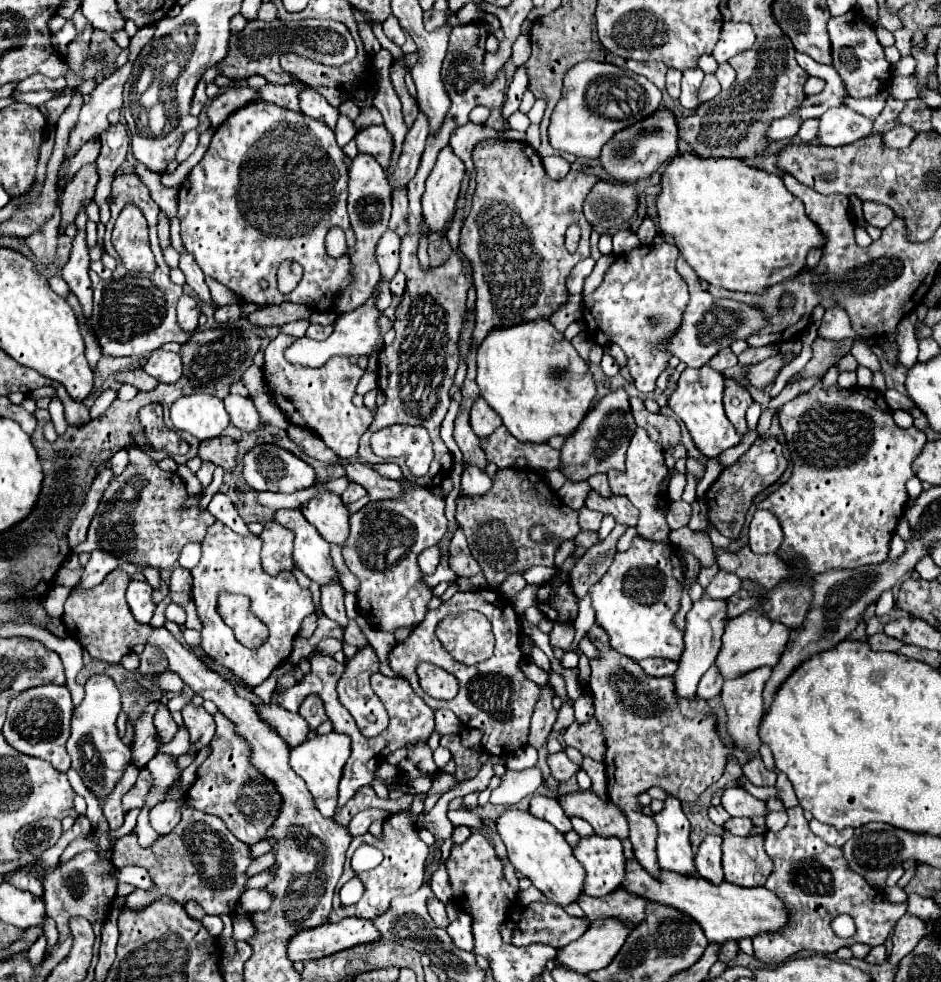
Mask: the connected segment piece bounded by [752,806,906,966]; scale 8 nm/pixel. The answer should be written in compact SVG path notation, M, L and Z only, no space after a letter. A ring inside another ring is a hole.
M796 806L788 810L788 824L780 832L764 834L764 850L772 858L772 874L766 880L766 888L772 890L792 912L788 930L780 934L759 934L752 939L756 958L764 966L782 964L800 950L812 950L816 954L832 954L842 946L860 942L868 946L884 944L886 936L894 924L906 914L906 902L894 904L888 896L860 878L860 874L848 868L842 848L826 844L822 838L812 834L802 808ZM838 914L848 914L854 918L856 934L848 940L838 938L830 928L830 922ZM832 936L832 938L828 938Z

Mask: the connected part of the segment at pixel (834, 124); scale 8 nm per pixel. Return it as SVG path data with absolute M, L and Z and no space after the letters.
M840 106L820 116L820 130L816 142L822 146L846 146L870 136L874 122L854 112L852 108Z

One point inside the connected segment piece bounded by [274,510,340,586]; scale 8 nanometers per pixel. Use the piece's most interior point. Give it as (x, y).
(311, 553)

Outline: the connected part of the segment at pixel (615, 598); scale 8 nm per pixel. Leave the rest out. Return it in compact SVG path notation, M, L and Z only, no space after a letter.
M636 536L626 552L614 556L610 570L588 592L596 620L608 632L612 646L636 662L644 658L668 658L678 662L684 652L684 632L674 624L684 588L676 560L678 554L672 544L650 542Z

